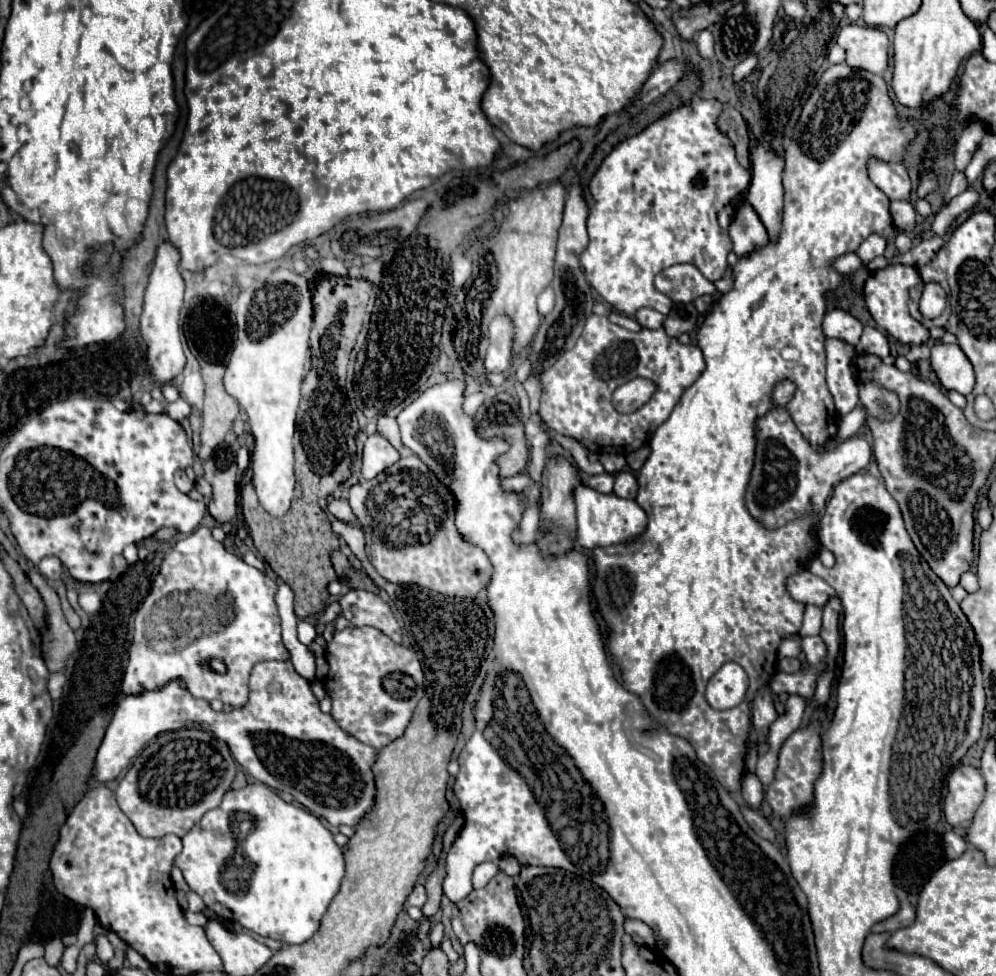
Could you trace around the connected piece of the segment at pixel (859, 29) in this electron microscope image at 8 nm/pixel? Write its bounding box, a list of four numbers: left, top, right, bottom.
[836,23,888,73]

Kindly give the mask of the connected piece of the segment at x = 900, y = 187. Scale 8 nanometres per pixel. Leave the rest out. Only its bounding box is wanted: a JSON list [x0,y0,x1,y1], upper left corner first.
[866,157,912,199]

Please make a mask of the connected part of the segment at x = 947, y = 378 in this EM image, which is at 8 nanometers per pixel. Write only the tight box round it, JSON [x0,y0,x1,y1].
[930,343,976,395]

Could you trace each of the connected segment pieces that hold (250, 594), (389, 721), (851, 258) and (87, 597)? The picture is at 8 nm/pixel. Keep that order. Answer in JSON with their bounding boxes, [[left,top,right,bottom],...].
[[122,527,288,707],[324,627,422,749],[832,253,860,275],[78,593,100,615]]

